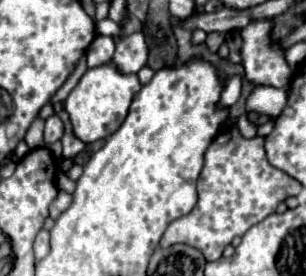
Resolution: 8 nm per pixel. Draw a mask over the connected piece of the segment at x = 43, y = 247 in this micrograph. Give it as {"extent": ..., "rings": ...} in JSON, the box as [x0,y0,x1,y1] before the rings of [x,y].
{"extent":[34,230,50,260],"rings":[[[40,230],[36,240],[34,240],[34,254],[36,254],[36,260],[42,260],[50,250],[50,234],[48,230]]]}

